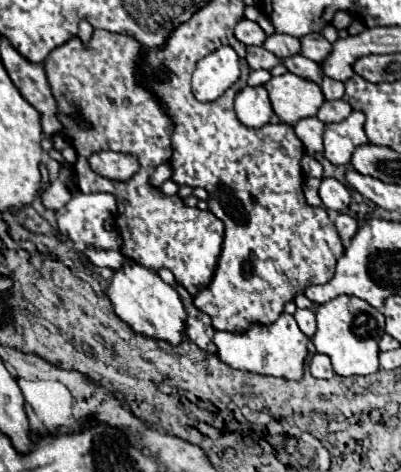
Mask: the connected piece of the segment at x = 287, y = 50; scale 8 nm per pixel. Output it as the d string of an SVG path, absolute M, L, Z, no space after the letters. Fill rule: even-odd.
M270 34L270 36L266 36L262 46L266 50L270 50L272 54L276 54L278 58L288 58L288 56L300 52L298 38L288 36L288 34Z

